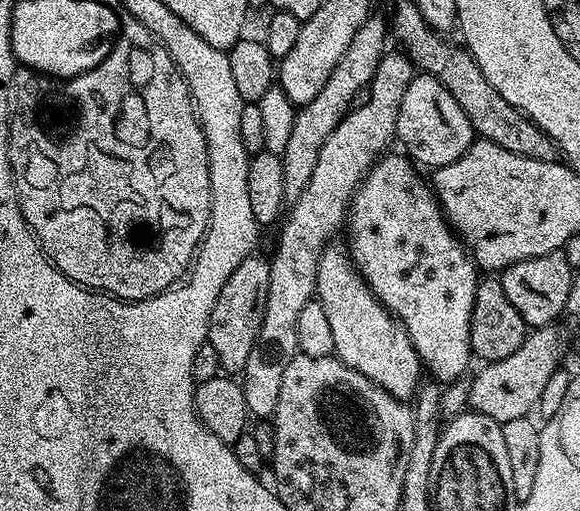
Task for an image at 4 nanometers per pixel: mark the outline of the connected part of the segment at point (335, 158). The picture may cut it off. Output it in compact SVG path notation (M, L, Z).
M384 53L381 63L377 63L371 84L365 90L365 96L346 117L340 119L333 129L333 135L329 135L329 139L325 139L321 146L321 155L317 155L317 164L313 166L313 175L305 191L301 191L301 199L292 202L286 210L275 254L270 254L269 257L271 270L269 299L265 299L265 319L261 319L261 331L253 343L253 351L249 351L249 360L241 374L245 403L252 418L274 418L285 367L289 367L289 363L299 352L297 319L301 316L305 303L315 297L321 255L334 238L331 236L338 229L340 232L341 226L346 222L349 206L355 200L355 193L368 171L388 152L387 144L396 140L397 111L401 111L401 99L416 75L417 66L409 60L406 53Z

